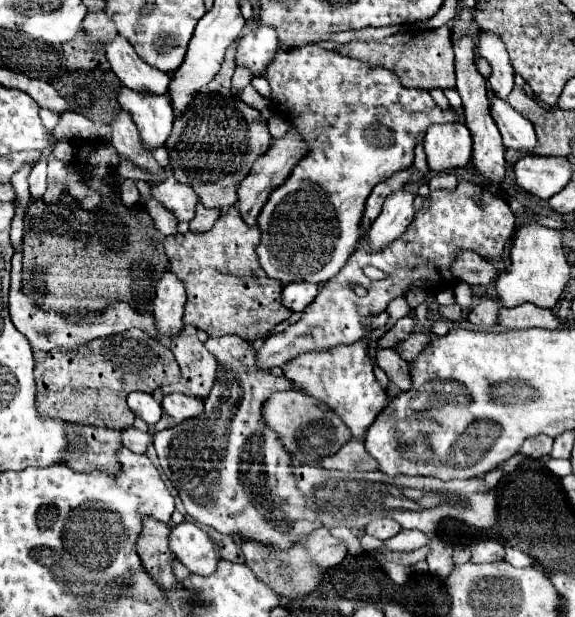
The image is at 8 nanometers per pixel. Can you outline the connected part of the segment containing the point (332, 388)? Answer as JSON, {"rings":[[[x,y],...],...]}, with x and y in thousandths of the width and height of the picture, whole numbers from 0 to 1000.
{"rings":[[[656,507],[645,511],[635,527],[631,549],[617,553],[614,559],[586,559],[569,569],[530,569],[506,585],[492,592],[492,608],[510,621],[510,630],[534,637],[537,643],[569,653],[610,695],[617,712],[631,712],[645,686],[656,679],[656,673],[680,653],[673,634],[663,627],[663,621],[649,608],[649,588],[638,569],[642,546],[652,533],[666,530],[677,520],[677,507]]]}

